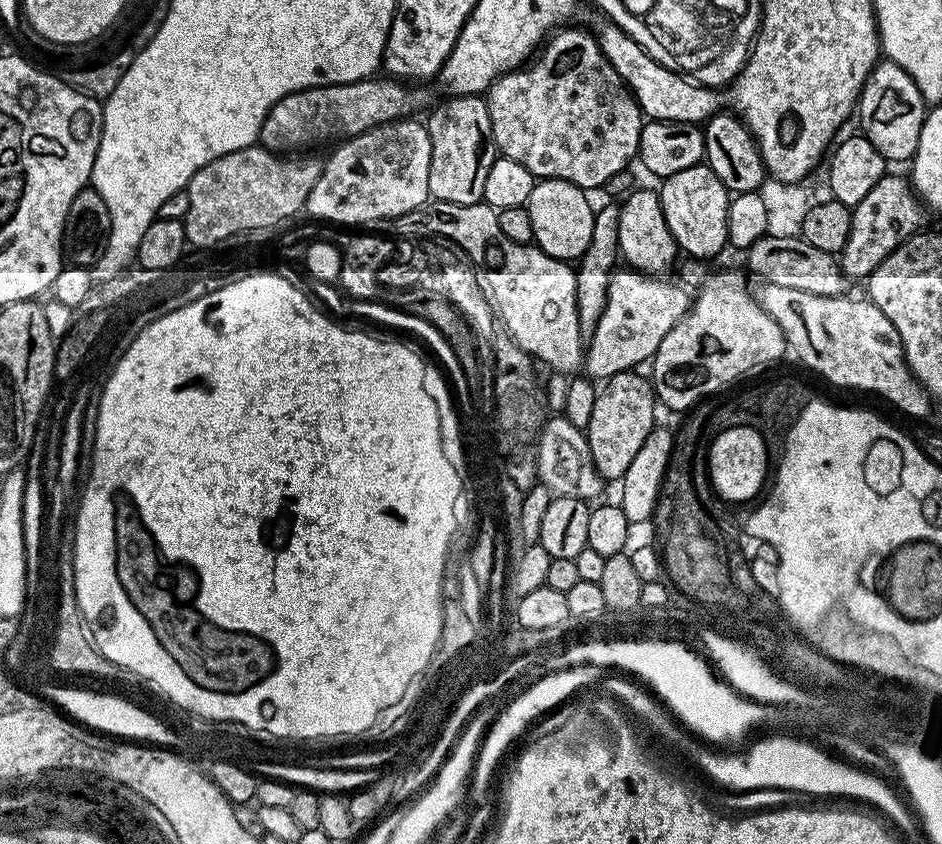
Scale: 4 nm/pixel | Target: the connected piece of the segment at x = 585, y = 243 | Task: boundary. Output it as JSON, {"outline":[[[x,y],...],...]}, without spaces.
{"outline":[[[537,179],[534,190],[530,190],[527,210],[534,226],[534,244],[555,260],[579,261],[590,246],[596,213],[588,201],[589,193],[565,180]]]}

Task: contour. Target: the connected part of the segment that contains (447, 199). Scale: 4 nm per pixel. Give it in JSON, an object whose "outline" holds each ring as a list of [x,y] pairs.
{"outline":[[[449,95],[426,120],[432,153],[428,194],[441,204],[479,204],[484,199],[486,174],[494,159],[488,101],[483,95]]]}

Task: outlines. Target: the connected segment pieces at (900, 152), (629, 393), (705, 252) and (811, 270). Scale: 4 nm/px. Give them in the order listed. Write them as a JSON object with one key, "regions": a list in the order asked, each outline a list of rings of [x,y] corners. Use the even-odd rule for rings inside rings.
{"regions":[[[[885,59],[877,63],[860,92],[858,105],[859,131],[870,142],[870,146],[874,146],[874,150],[878,150],[885,161],[911,161],[918,146],[925,115],[926,101],[910,74],[906,74],[906,70],[902,70],[902,66],[893,60]]],[[[633,370],[608,377],[606,383],[596,393],[594,410],[586,429],[594,466],[598,474],[608,482],[619,481],[621,476],[626,474],[630,462],[637,457],[642,442],[658,424],[656,390],[647,375],[639,376],[638,373],[639,371]]],[[[701,162],[686,170],[678,170],[678,174],[667,177],[659,185],[658,191],[662,202],[662,214],[666,218],[666,226],[670,234],[674,234],[681,253],[692,258],[716,256],[728,244],[728,187],[714,174],[707,163]]],[[[763,236],[746,250],[748,268],[763,283],[775,286],[786,286],[787,289],[804,290],[809,294],[826,296],[844,296],[849,290],[850,277],[840,269],[839,259],[826,250],[818,250],[818,246],[810,246],[800,236],[794,238],[774,238]]]]}

